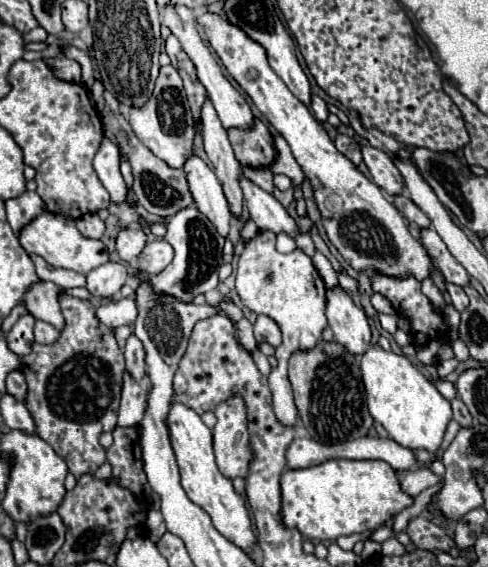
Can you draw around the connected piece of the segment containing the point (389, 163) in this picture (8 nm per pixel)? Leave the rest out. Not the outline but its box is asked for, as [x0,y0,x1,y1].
[361,144,403,196]

